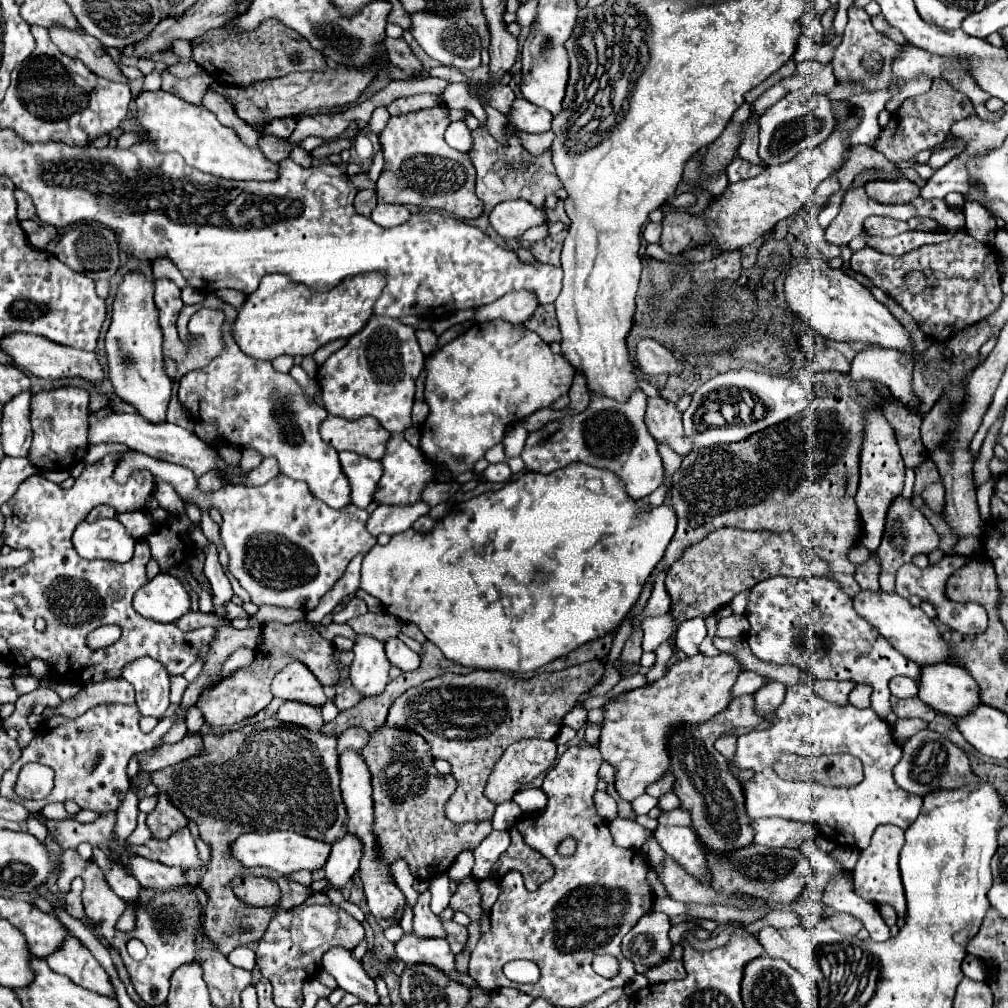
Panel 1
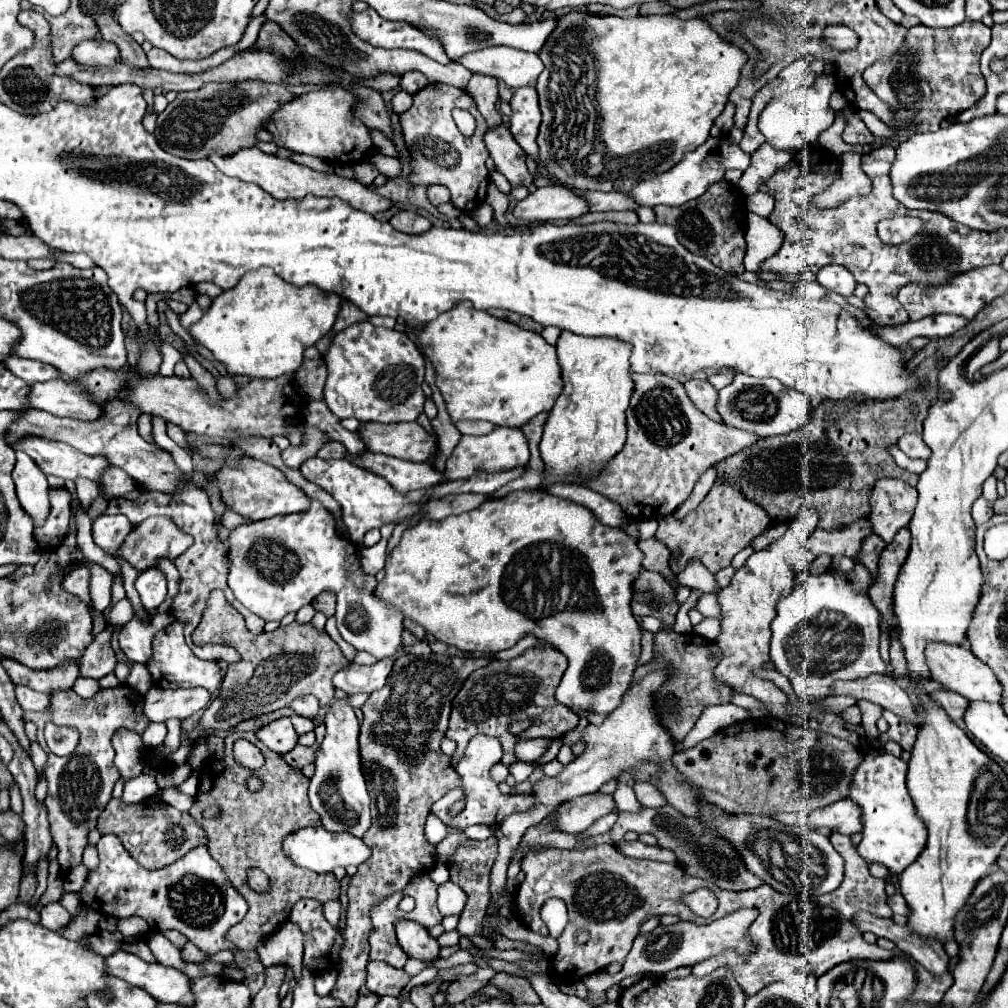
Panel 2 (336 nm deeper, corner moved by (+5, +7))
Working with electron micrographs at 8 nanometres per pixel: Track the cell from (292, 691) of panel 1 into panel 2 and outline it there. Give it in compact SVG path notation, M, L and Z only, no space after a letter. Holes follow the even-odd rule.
M292 715L290 719L292 719L292 725L294 725L294 729L296 729L296 733L298 733L298 735L304 735L306 731L312 731L312 729L314 729L314 723L312 723L310 719L306 719L306 717Z

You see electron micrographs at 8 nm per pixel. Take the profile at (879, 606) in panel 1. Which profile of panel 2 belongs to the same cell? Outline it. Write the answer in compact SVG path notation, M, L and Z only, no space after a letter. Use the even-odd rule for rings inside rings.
M932 643L926 649L926 661L928 661L928 669L934 681L938 681L940 685L944 685L950 691L960 693L962 697L966 697L968 701L994 701L1000 703L1000 695L1002 695L1002 687L996 679L996 675L992 673L992 669L982 663L978 657L974 657L974 653L962 645L944 645L944 643Z

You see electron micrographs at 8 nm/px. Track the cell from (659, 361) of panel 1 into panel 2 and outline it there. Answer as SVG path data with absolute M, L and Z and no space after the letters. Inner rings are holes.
M688 379L688 381L684 383L684 389L686 389L690 401L692 401L702 413L706 413L706 415L708 415L710 419L714 419L714 421L720 421L720 415L718 415L716 409L714 409L718 393L716 393L716 389L714 389L708 381Z

